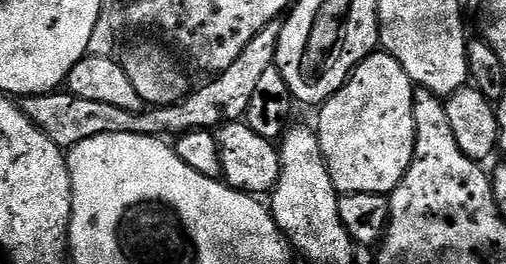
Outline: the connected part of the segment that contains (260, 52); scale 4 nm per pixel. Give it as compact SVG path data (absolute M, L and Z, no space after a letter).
M282 20L268 22L264 30L254 34L252 42L240 50L240 58L228 66L228 70L217 73L203 88L191 91L176 104L146 106L141 111L124 110L108 102L92 102L92 98L73 96L68 90L41 92L35 96L23 96L20 100L22 113L46 135L57 148L69 150L88 138L100 134L140 134L159 138L177 138L185 132L217 130L224 124L239 123L252 102L252 93L264 75L264 70L275 67L274 59L280 42Z

